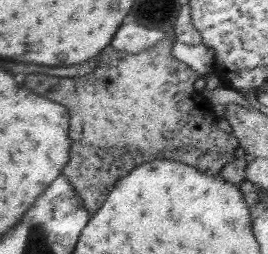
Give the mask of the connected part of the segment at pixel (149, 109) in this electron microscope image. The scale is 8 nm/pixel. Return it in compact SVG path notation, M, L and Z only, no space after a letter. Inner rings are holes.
M166 37L141 54L111 50L111 72L127 74L109 74L107 56L101 58L93 74L87 74L85 78L57 78L43 74L25 76L23 88L65 104L69 110L71 162L65 166L63 174L69 176L69 182L91 216L105 202L105 196L115 182L143 162L177 160L215 177L240 153L235 135L219 129L217 116L213 116L211 108L205 108L208 100L193 87L200 77L197 71L171 53L173 44L173 40ZM101 78L103 86L119 88L101 88Z

